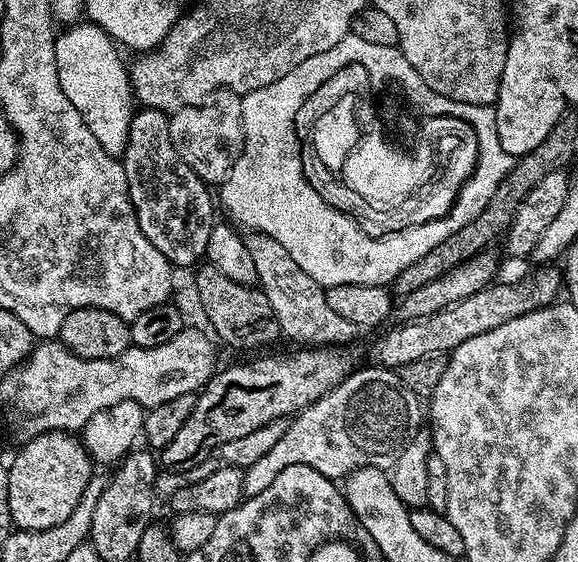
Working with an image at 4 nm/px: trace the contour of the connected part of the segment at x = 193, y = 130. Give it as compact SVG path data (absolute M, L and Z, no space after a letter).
M220 91L201 105L181 107L181 111L170 114L169 139L177 147L177 155L193 167L196 175L208 186L218 187L226 181L233 163L243 154L243 116L240 94Z

